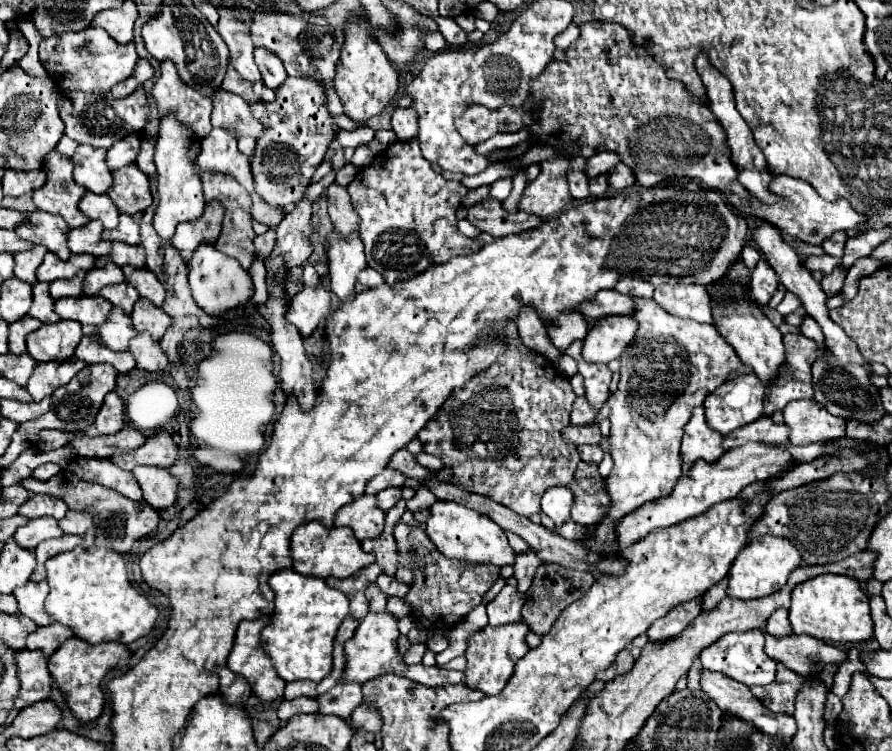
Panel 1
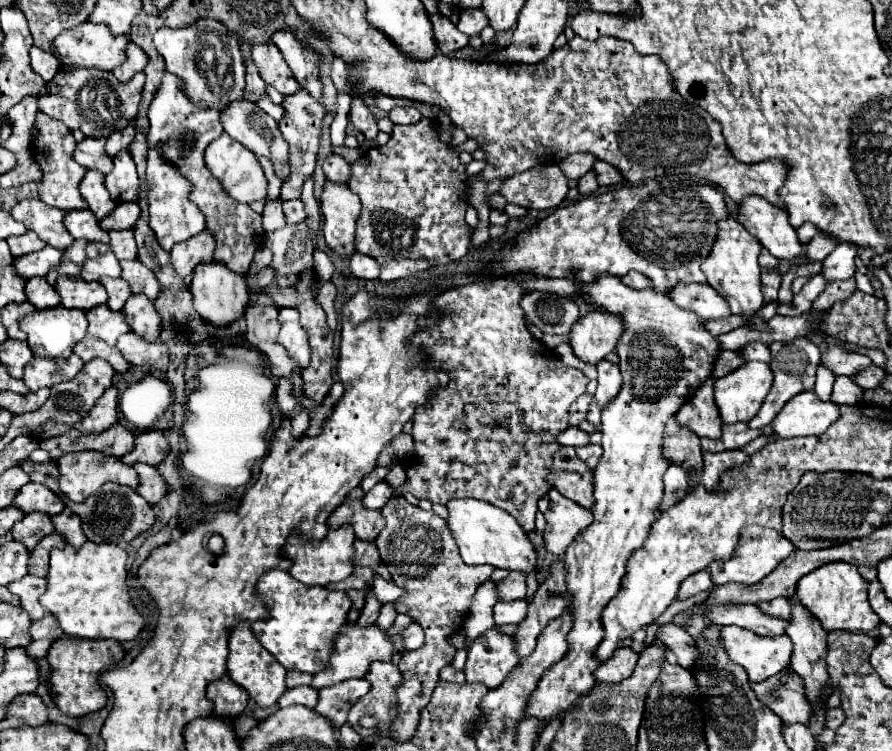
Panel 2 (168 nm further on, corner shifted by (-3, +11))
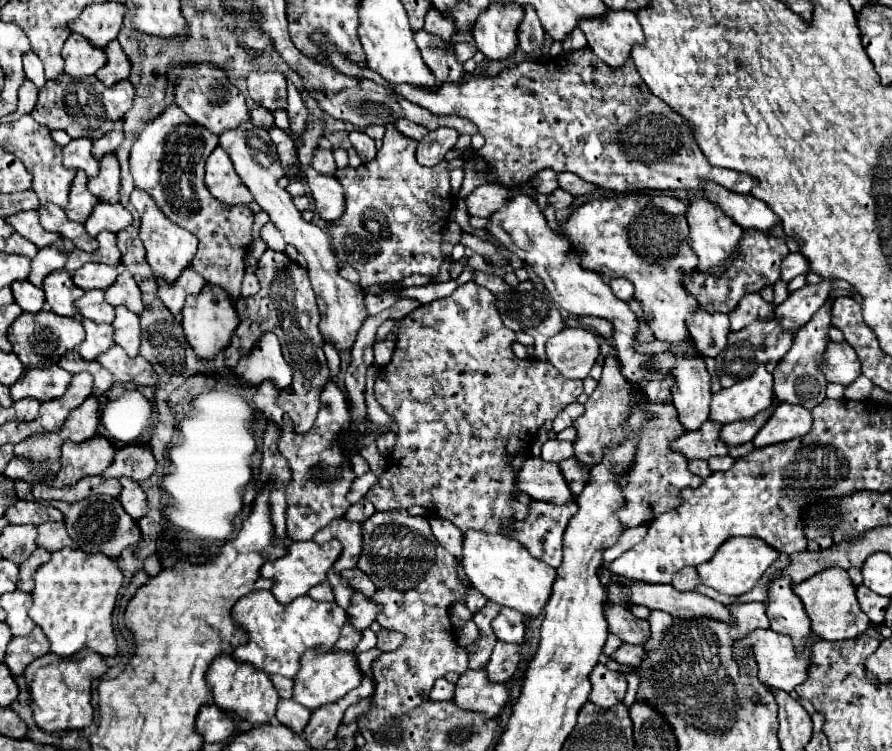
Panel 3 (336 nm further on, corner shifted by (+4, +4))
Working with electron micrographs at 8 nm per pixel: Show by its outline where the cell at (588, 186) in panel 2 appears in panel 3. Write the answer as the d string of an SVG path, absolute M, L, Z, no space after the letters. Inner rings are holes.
M556 189L556 191L550 195L550 203L552 203L556 209L570 207L570 205L574 203L574 195L570 195L570 193L564 191L564 189Z

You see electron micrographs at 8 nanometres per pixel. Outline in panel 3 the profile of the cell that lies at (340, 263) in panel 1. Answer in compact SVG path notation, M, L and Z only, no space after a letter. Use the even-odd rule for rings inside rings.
M308 167L306 177L308 177L308 185L316 203L316 213L328 223L342 217L344 195L342 195L342 185L338 183L338 179L332 175L322 175L314 171L312 167Z

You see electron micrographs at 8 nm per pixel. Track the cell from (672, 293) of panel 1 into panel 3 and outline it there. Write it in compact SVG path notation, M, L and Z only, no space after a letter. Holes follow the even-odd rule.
M698 307L690 313L686 325L694 339L694 345L700 349L702 355L716 357L726 347L726 339L730 333L728 315L708 313L704 307Z

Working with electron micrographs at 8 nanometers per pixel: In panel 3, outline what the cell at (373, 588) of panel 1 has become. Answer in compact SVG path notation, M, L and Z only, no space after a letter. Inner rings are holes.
M350 619L344 623L342 627L342 635L338 639L338 643L334 645L334 649L342 649L342 651L354 651L354 647L358 645L358 641L362 639L362 631L358 631Z

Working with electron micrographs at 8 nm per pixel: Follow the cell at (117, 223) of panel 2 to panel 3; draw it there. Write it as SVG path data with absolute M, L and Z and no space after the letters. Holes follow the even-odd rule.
M98 203L92 211L92 215L88 217L88 221L84 223L84 227L86 227L88 235L96 237L100 231L118 233L118 231L126 229L130 223L132 223L132 215L122 205Z

